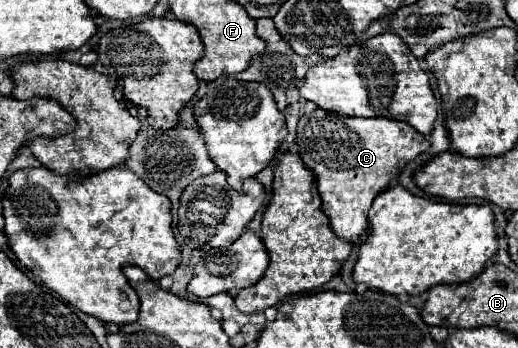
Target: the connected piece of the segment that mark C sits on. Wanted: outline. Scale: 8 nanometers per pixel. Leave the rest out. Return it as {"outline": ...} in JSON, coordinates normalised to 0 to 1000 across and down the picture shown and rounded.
{"outline":[[[608,313],[600,330],[577,342],[573,417],[585,468],[608,503],[620,601],[635,624],[643,670],[654,687],[685,698],[712,658],[708,606],[724,560],[747,543],[770,509],[774,486],[824,434],[832,411],[778,348],[747,336],[662,336]]]}

